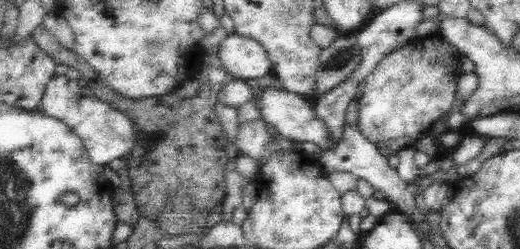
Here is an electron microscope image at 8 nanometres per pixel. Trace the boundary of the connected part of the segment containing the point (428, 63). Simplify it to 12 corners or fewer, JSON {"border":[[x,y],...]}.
{"border":[[441,31],[389,52],[363,82],[356,127],[387,157],[456,98]]}

